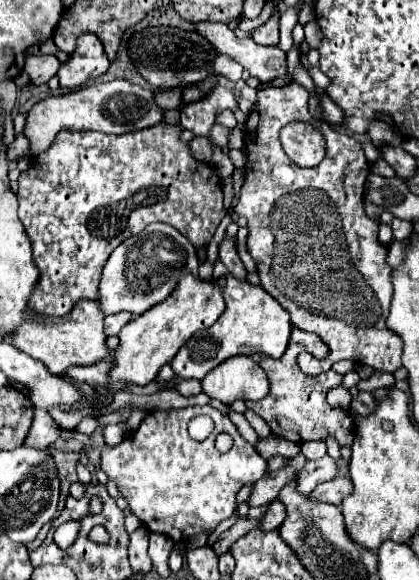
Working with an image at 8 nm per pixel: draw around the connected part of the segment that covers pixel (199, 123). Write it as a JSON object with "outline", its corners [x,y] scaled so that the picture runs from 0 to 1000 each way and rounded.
{"outline":[[[513,150],[508,164],[499,164],[489,174],[456,178],[437,188],[437,219],[465,233],[494,233],[513,212],[513,198],[532,188],[549,188],[568,214],[585,214],[589,200],[573,190],[556,160],[537,150]]]}

